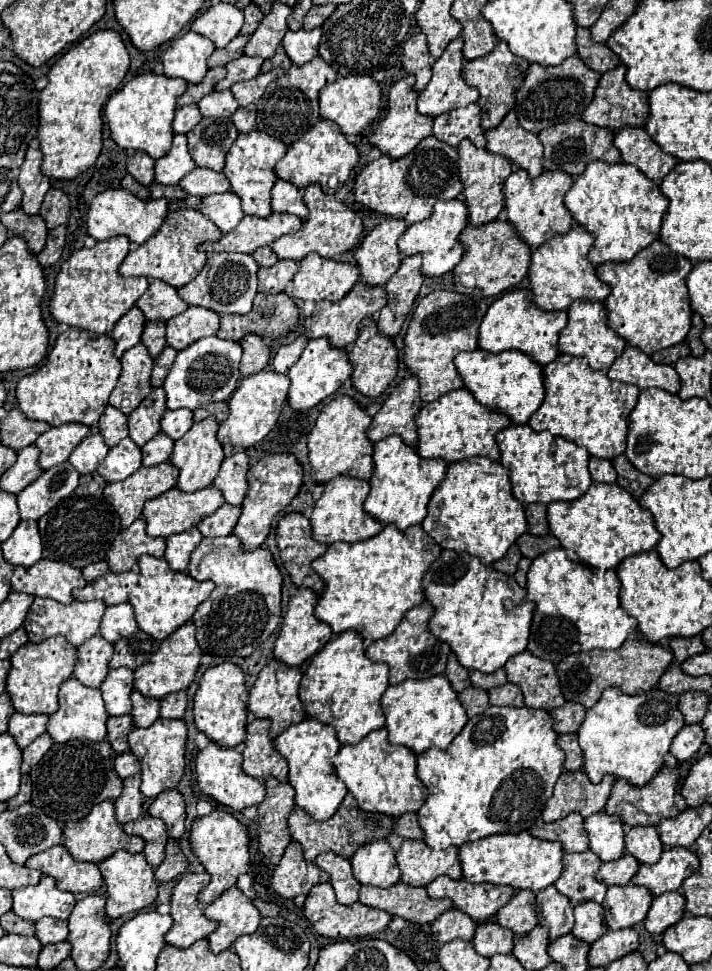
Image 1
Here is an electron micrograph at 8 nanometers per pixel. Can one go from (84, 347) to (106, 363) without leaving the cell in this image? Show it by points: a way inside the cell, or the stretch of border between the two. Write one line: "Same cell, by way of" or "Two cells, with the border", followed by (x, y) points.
Same cell, by way of (104, 367)

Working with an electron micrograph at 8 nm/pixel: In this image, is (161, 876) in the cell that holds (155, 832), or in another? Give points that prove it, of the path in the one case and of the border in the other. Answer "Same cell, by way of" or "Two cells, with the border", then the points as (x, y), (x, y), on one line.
Two cells, with the border (155, 867), (158, 867), (166, 857), (166, 844), (168, 843), (169, 838)

